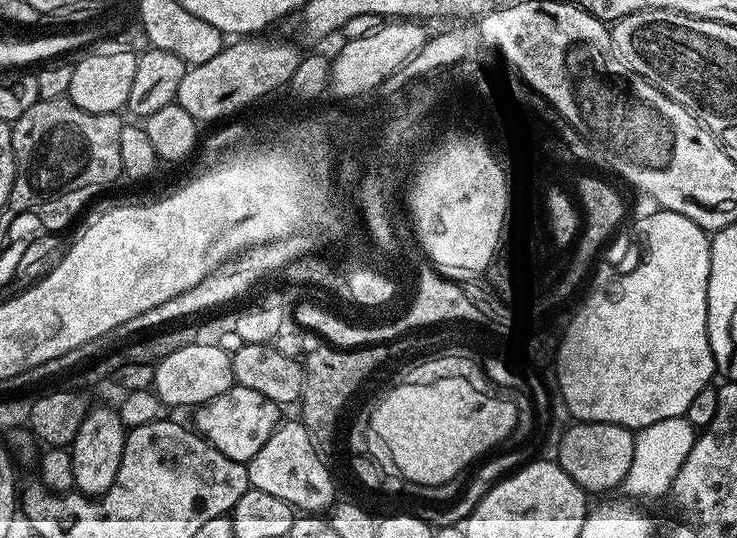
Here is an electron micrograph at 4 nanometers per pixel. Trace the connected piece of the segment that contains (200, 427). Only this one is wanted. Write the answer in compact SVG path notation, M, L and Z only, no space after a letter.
M233 383L231 388L218 394L218 398L199 405L195 412L195 431L222 454L226 454L226 458L234 458L240 464L247 464L254 458L254 454L258 454L258 450L262 450L266 438L270 438L270 434L282 420L281 405L266 398L261 392L238 383Z

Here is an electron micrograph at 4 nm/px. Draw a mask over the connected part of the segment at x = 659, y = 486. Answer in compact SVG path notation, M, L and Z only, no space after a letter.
M684 416L666 418L662 422L654 422L650 426L639 429L635 433L634 458L630 462L630 470L622 485L633 501L656 500L659 496L667 497L672 487L676 471L686 462L686 454L694 446L698 432L691 427Z

